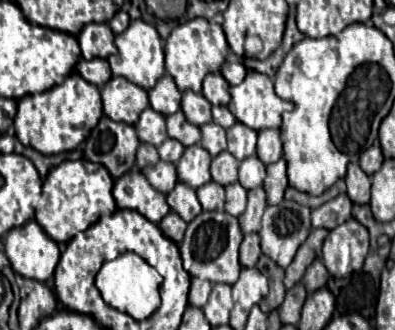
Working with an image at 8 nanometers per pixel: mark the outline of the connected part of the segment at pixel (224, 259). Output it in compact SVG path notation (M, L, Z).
M203 211L199 213L185 231L185 239L179 243L179 253L183 267L191 277L207 279L211 283L233 285L239 279L239 245L243 241L241 227L237 217L227 215L225 211Z

